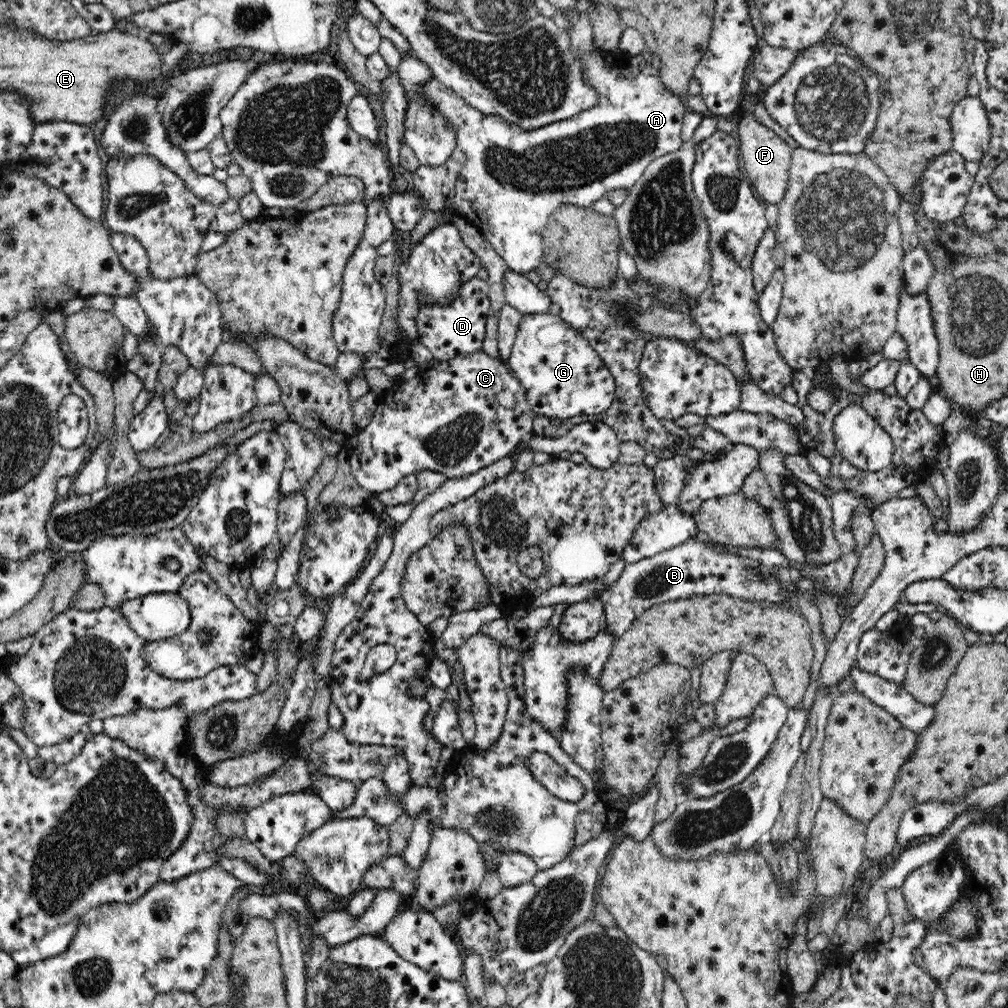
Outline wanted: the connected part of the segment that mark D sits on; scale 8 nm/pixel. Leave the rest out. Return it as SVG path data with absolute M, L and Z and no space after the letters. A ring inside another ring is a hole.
M477 276L466 280L460 285L454 300L448 304L426 304L417 308L415 314L417 340L432 352L433 358L438 362L479 351L483 345L490 305L488 281Z

